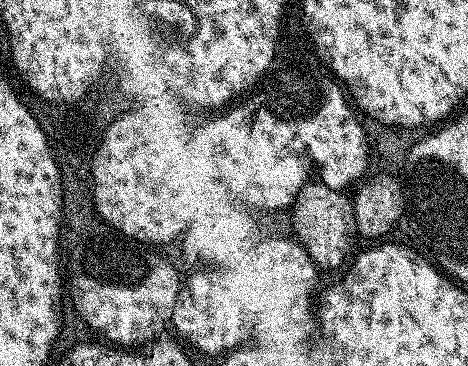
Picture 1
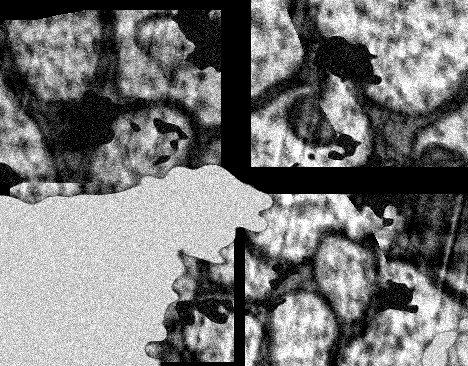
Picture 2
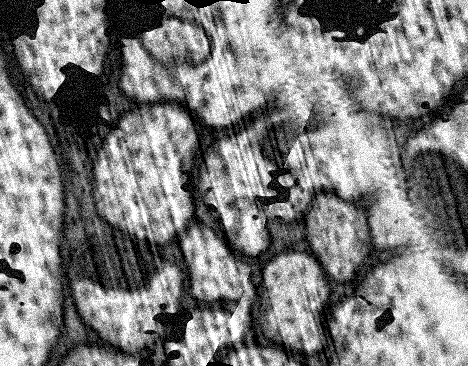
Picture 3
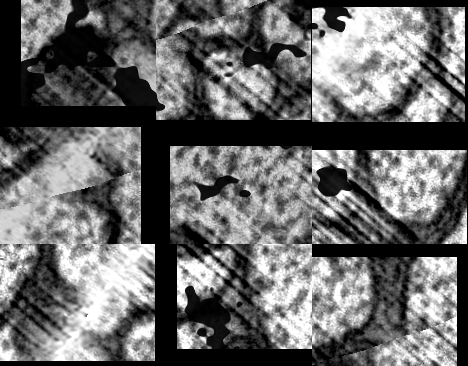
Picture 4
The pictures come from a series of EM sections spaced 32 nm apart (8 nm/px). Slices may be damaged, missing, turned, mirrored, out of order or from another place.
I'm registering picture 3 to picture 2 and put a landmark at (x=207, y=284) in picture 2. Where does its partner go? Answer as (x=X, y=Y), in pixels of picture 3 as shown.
(x=189, y=301)

